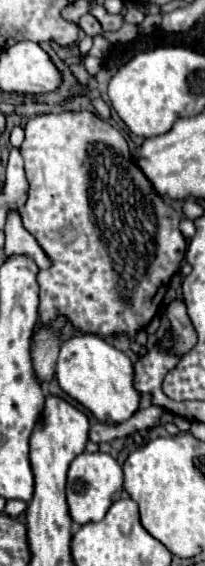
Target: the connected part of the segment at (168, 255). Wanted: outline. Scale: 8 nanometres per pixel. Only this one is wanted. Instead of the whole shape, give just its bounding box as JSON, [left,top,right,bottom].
[20,110,186,336]

